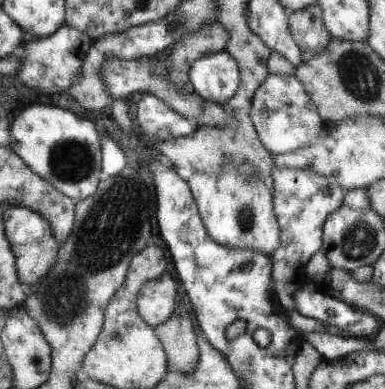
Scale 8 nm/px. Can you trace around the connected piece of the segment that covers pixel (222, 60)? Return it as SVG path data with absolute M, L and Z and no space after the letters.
M226 50L196 60L188 75L194 92L200 98L217 104L233 98L240 85L237 61Z

